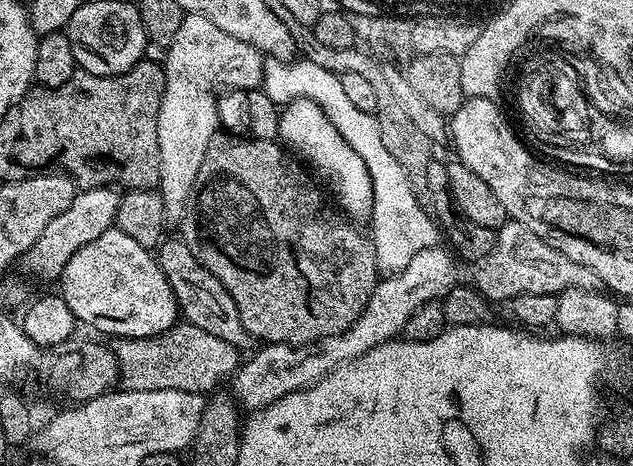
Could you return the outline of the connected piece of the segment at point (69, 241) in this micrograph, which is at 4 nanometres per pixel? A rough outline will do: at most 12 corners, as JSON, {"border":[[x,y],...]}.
{"border":[[83,188],[25,257],[58,281],[69,258],[112,228],[121,192]]}

